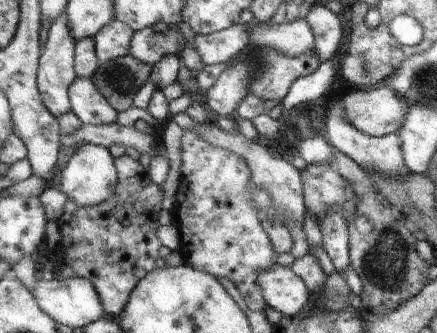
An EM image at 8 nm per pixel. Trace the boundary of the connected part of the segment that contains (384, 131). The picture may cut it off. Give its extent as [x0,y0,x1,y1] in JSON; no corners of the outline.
[343,84,411,137]

